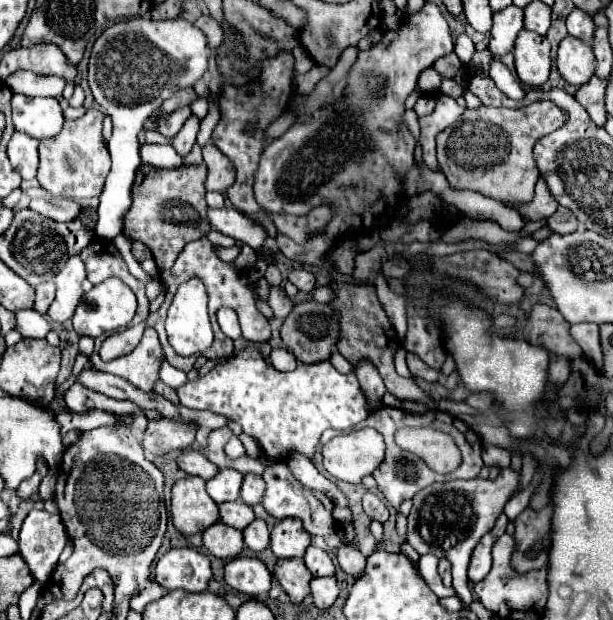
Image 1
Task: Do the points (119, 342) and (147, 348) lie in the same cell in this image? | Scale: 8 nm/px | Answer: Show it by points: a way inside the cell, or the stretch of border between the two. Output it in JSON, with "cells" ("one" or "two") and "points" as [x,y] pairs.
{"cells":"two","points":[[106,335],[106,338],[100,348],[100,357],[103,360],[106,360],[107,362],[109,360],[117,359],[118,357],[131,353],[137,346]]}

